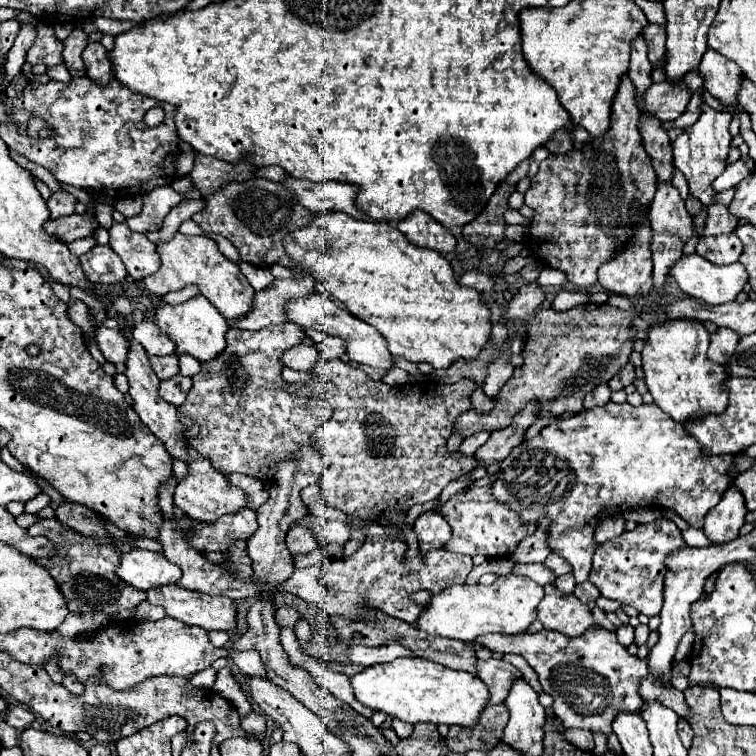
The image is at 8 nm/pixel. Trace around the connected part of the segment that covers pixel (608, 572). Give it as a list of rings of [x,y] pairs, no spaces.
[[[657,518],[649,524],[637,524],[635,530],[623,532],[595,550],[589,580],[601,590],[605,598],[619,600],[621,604],[637,608],[641,614],[655,616],[663,606],[663,558],[667,558],[667,554],[679,546],[687,544],[673,522]]]

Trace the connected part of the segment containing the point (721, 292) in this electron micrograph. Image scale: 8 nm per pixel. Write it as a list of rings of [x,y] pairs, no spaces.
[[[691,254],[691,256],[683,256],[677,266],[671,270],[671,276],[677,280],[679,288],[687,294],[693,296],[697,300],[703,300],[707,304],[725,304],[725,302],[733,302],[737,298],[737,294],[743,290],[743,286],[747,284],[747,272],[745,266],[741,262],[735,264],[727,264],[727,266],[715,266],[711,262],[707,262],[705,258],[701,258],[699,254]]]

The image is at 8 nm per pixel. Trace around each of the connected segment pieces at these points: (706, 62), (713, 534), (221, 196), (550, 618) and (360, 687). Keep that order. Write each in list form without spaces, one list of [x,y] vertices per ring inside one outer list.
[[[707,50],[703,56],[703,62],[699,64],[701,76],[705,78],[705,88],[711,96],[715,96],[723,106],[731,106],[733,110],[745,112],[745,108],[737,102],[737,92],[741,88],[741,70],[735,66],[735,62],[715,54],[715,50]]]
[[[731,486],[731,490],[723,494],[719,506],[707,512],[703,532],[711,544],[727,544],[739,536],[739,528],[745,524],[745,514],[743,496]]]
[[[253,178],[243,184],[231,184],[219,190],[219,194],[211,194],[211,198],[205,198],[205,202],[207,208],[195,214],[193,220],[201,226],[201,230],[225,236],[237,248],[243,262],[259,268],[271,268],[275,264],[281,264],[293,272],[301,272],[301,268],[287,256],[283,248],[283,238],[307,226],[319,214],[301,206],[295,194],[283,184],[279,186],[277,182],[265,178]]]
[[[545,586],[545,598],[537,608],[545,630],[557,630],[567,636],[579,636],[589,628],[601,628],[591,608],[581,604],[573,594],[563,594],[555,586]]]
[[[397,658],[389,664],[375,664],[351,678],[359,702],[383,710],[403,722],[431,722],[473,728],[489,702],[489,690],[479,676],[451,670],[425,658]]]

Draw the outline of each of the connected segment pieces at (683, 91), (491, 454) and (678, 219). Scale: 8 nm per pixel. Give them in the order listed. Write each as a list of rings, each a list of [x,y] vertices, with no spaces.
[[[661,82],[653,84],[643,98],[643,108],[647,114],[657,116],[663,122],[677,120],[689,102],[689,88],[685,82]]]
[[[529,402],[521,412],[513,416],[509,426],[491,432],[489,440],[475,454],[475,458],[479,458],[479,466],[487,468],[489,464],[503,462],[509,456],[511,448],[519,446],[525,440],[525,432],[535,422],[537,416],[539,416],[539,404]]]
[[[671,182],[659,184],[659,192],[655,194],[649,210],[649,222],[655,234],[667,232],[679,236],[683,244],[687,244],[689,238],[693,236],[691,216],[687,214],[685,202]]]

